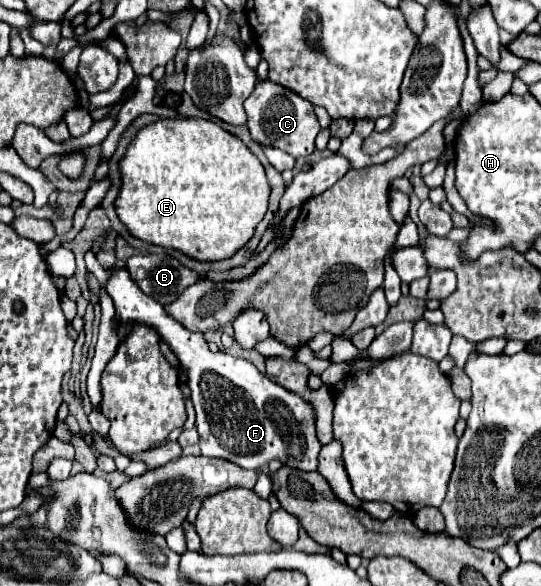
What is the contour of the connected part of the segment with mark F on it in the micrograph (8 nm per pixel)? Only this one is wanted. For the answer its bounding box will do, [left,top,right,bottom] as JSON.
[106,269,322,471]

